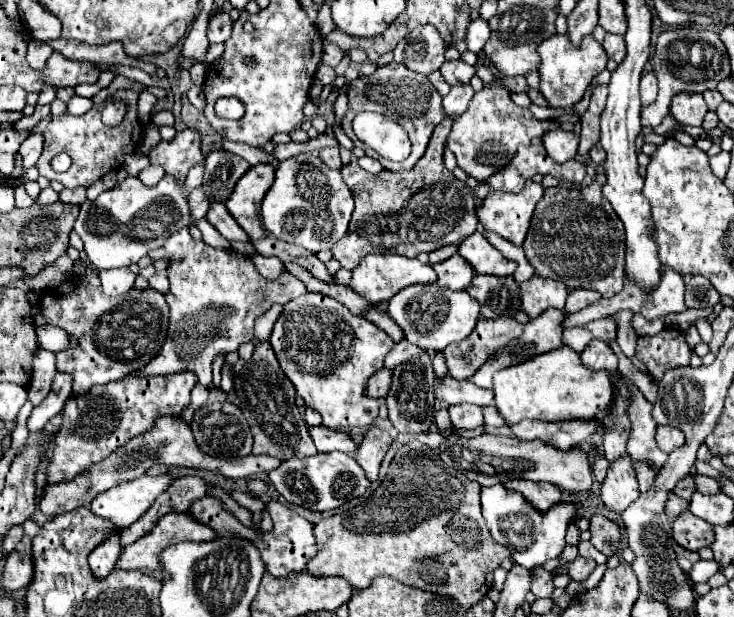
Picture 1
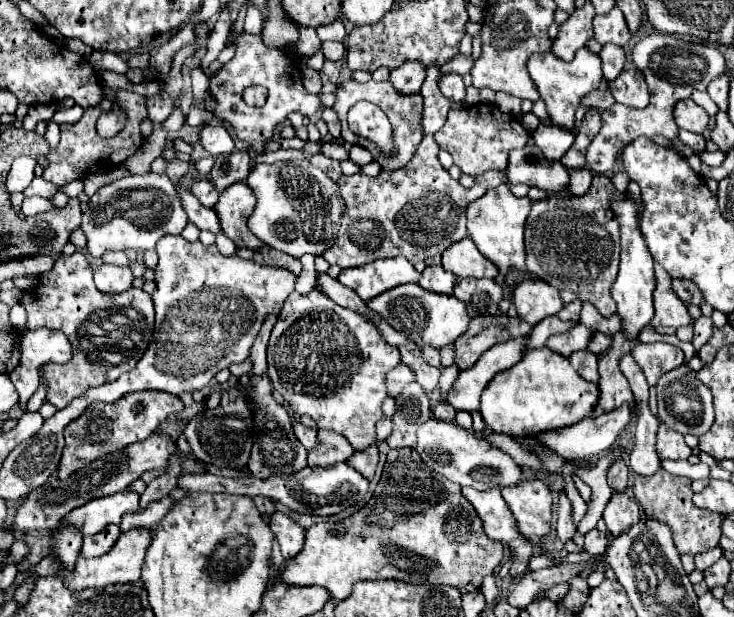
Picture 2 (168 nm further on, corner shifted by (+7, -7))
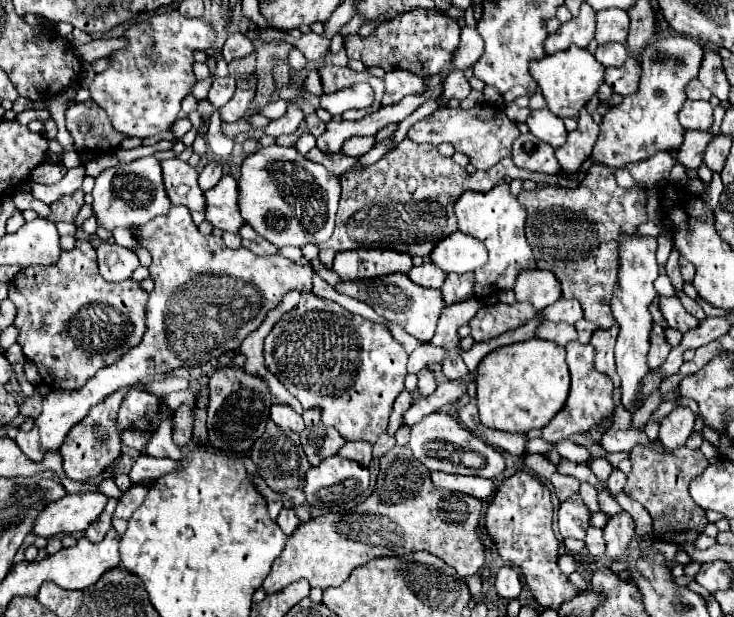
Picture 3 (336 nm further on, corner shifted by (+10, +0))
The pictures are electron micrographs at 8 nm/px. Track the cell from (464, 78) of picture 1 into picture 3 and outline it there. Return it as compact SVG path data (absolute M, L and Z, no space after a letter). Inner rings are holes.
M452 71L448 77L446 77L446 81L444 81L444 97L446 99L458 99L458 101L462 101L462 99L466 99L468 97L468 93L472 91L472 87L470 87L470 83L468 83L468 79L464 77L464 71Z

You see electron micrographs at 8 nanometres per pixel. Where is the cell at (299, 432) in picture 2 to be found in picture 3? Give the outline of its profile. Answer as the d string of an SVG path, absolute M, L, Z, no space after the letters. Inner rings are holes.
M272 405L272 411L270 411L270 417L272 421L282 427L282 429L290 429L290 431L304 431L304 421L302 417L290 407L290 405Z

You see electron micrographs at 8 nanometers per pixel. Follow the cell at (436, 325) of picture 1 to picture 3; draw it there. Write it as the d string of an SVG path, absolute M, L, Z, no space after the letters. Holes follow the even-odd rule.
M382 275L382 279L356 279L356 281L340 279L336 283L336 289L342 295L354 297L358 301L364 301L376 313L380 313L388 321L400 325L406 333L410 333L412 337L420 339L422 343L428 343L434 337L436 323L438 323L440 311L444 307L444 299L440 295L440 289L418 287L416 283L410 281L408 275Z

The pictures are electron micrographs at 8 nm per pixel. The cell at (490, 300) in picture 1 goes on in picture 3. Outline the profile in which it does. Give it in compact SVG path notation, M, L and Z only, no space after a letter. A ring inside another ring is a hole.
M448 273L444 285L440 287L442 291L442 299L446 305L452 305L452 303L458 303L458 301L466 301L474 295L472 291L472 285L474 285L474 275L472 273Z

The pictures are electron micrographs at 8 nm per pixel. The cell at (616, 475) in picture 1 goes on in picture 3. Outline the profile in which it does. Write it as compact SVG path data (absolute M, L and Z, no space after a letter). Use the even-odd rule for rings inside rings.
M618 513L608 519L608 525L604 527L604 539L606 539L606 555L612 561L624 559L628 555L628 547L634 541L634 521L628 513Z

